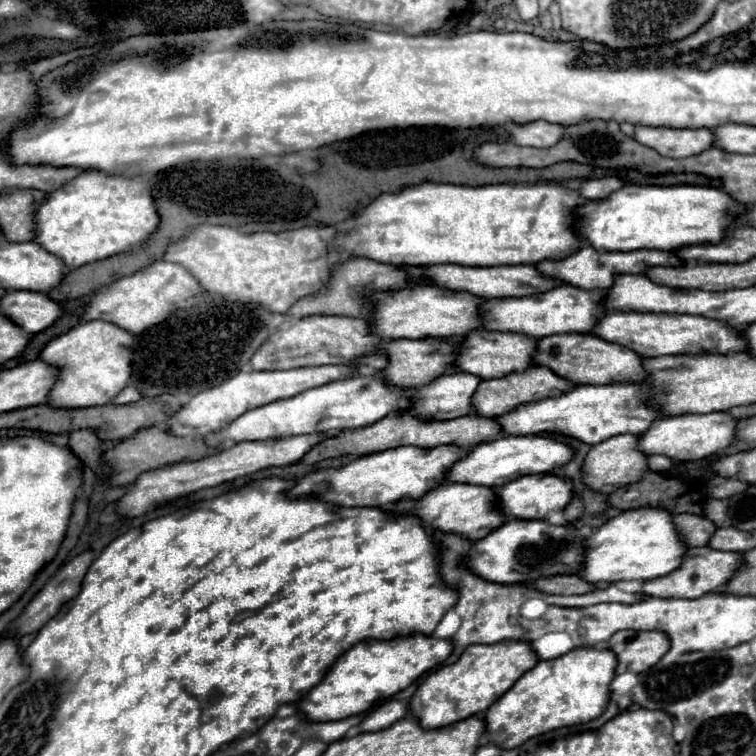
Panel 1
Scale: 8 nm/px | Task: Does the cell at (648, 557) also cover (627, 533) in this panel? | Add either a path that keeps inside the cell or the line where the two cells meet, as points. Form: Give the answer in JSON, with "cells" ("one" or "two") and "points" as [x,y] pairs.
{"cells":"one","points":[[641,557]]}

